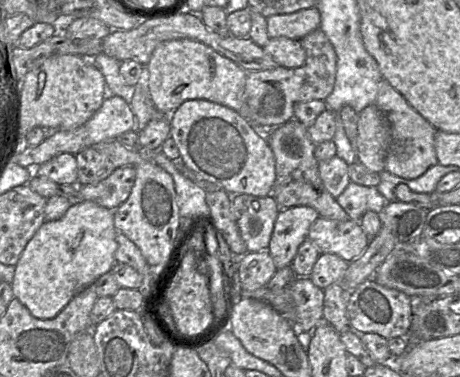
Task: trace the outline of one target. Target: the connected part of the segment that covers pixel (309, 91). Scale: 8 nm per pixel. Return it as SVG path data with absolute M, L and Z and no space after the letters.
M316 29L300 40L305 52L305 63L297 68L277 66L273 69L247 72L243 105L238 112L262 133L270 131L294 118L296 103L325 100L333 91L337 55L334 46L320 29Z

